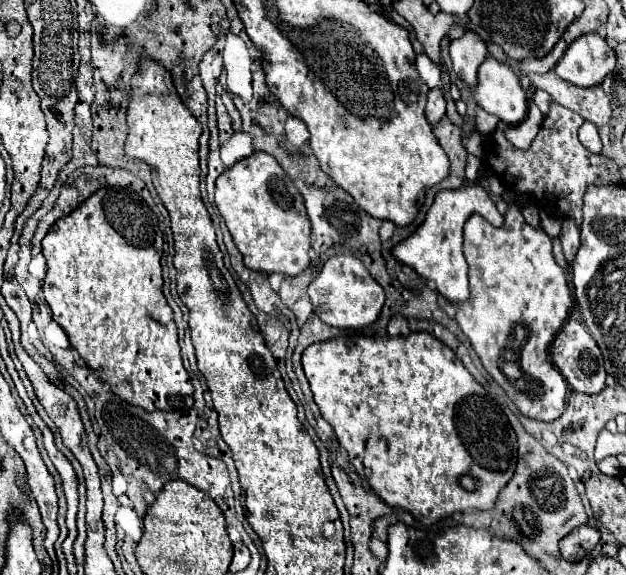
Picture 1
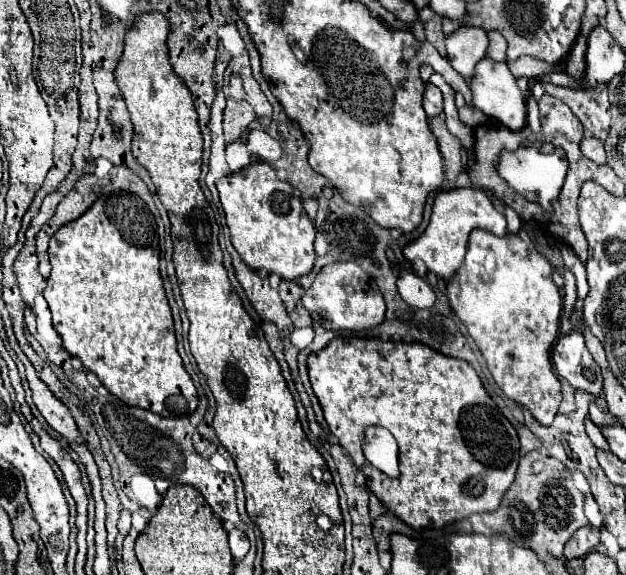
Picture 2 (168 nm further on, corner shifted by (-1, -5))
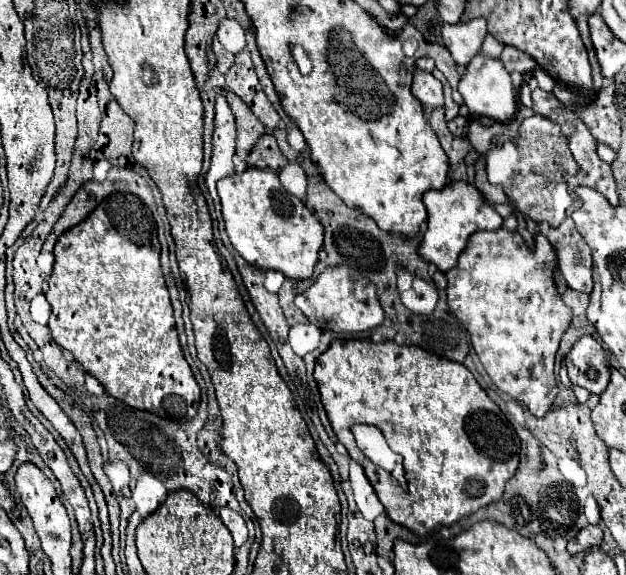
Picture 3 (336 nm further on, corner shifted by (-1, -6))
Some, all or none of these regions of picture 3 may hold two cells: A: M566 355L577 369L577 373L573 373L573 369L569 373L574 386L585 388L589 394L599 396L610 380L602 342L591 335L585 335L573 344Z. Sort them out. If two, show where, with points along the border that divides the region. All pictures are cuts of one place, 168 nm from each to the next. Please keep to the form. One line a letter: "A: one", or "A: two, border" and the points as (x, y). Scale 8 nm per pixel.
A: one

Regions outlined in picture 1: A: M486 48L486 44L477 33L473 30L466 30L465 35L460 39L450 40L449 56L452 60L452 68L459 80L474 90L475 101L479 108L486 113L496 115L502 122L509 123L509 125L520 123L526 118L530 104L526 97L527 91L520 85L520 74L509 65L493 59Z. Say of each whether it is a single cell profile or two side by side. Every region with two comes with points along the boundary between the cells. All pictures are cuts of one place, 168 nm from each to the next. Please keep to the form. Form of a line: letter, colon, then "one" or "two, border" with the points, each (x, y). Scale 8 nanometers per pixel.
A: two, border (489, 55), (477, 68), (477, 82), (472, 88)

